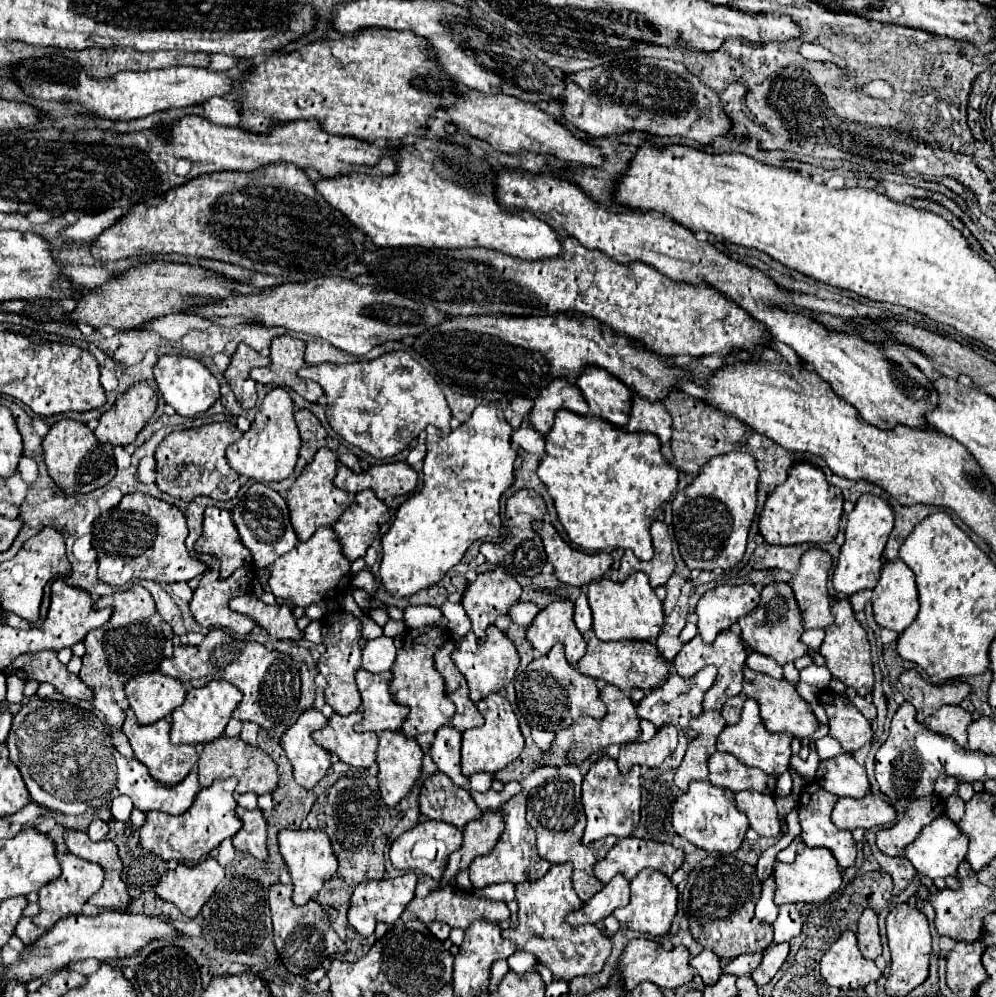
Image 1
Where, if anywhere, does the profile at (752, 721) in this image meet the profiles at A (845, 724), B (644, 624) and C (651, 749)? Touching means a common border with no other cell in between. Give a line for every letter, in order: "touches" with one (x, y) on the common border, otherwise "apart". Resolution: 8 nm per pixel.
A: apart
B: apart
C: apart

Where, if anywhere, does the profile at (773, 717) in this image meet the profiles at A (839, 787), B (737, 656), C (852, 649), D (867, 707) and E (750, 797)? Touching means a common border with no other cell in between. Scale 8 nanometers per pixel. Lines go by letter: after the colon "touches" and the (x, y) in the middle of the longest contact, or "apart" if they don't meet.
A: apart
B: touches (739, 692)
C: apart
D: apart
E: apart

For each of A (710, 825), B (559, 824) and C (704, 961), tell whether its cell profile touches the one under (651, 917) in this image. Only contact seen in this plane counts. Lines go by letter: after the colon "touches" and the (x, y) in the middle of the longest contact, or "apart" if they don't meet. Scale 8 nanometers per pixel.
A: apart
B: apart
C: apart

